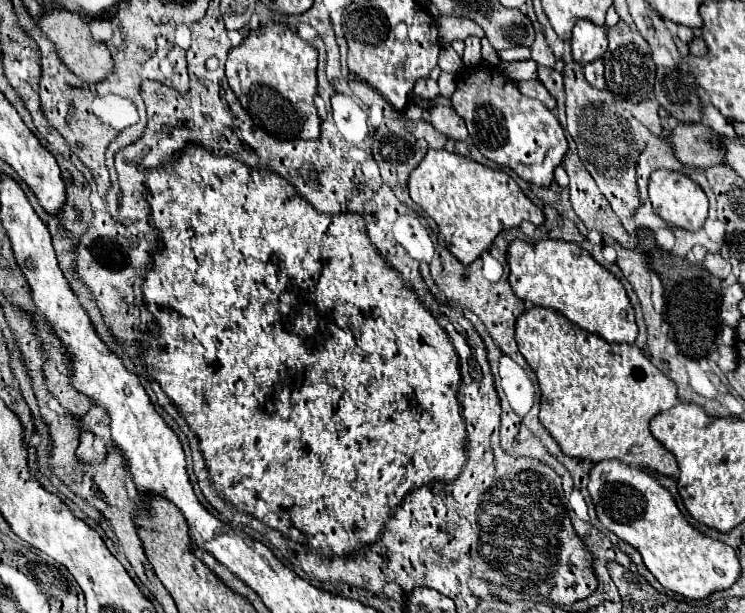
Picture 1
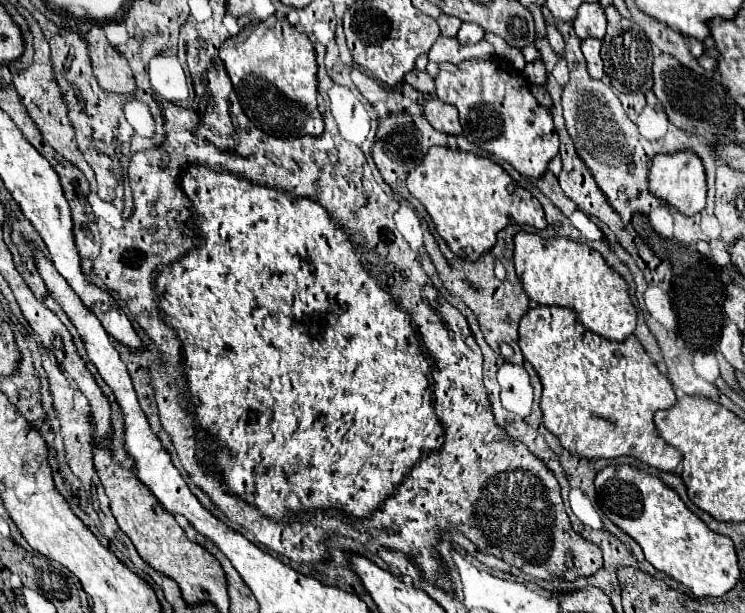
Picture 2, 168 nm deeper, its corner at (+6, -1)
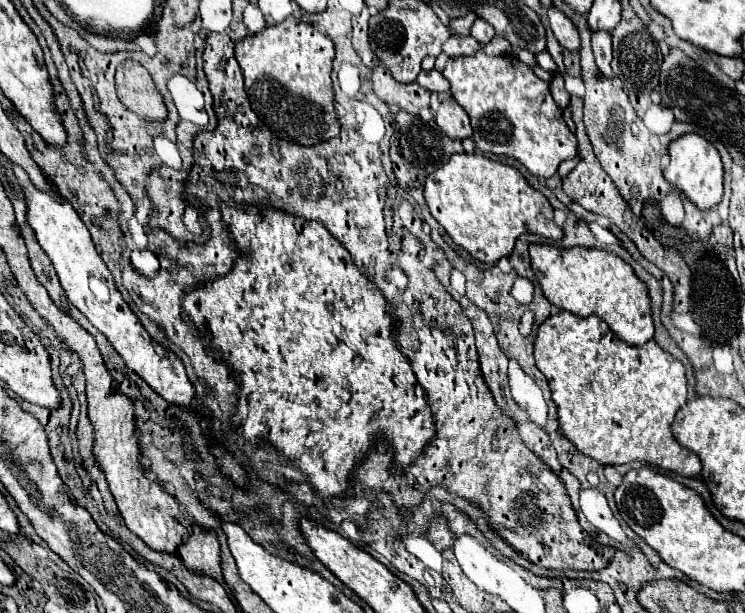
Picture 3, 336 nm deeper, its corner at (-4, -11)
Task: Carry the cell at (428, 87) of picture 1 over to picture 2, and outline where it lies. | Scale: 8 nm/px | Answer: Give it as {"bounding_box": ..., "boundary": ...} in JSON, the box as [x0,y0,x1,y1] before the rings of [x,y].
{"bounding_box":[405,69,435,93],"boundary":[[[415,69],[415,73],[407,73],[405,81],[415,87],[419,93],[433,93],[435,91],[435,81],[427,71],[419,71]]]}

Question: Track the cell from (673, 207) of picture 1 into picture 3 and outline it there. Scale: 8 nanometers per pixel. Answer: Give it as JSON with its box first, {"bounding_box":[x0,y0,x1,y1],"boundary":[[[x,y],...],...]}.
{"bounding_box":[665,133,723,209],"boundary":[[[685,133],[669,143],[669,165],[665,167],[665,179],[679,187],[699,209],[711,209],[723,197],[723,163],[719,151],[697,133]]]}

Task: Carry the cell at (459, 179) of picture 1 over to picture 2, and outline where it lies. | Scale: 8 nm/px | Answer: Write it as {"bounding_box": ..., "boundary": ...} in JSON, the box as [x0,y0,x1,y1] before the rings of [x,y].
{"bounding_box":[407,147,545,261],"boundary":[[[431,147],[423,161],[407,177],[409,193],[419,199],[435,223],[435,231],[449,249],[469,261],[477,261],[493,249],[497,233],[507,225],[531,225],[545,229],[541,203],[491,159],[449,147]]]}

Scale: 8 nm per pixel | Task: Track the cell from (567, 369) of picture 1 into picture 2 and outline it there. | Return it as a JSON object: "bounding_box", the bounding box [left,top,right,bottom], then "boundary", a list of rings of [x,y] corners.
{"bounding_box":[519,307,681,471],"boundary":[[[531,307],[519,325],[519,347],[523,357],[537,371],[543,395],[541,411],[543,425],[561,441],[561,445],[585,459],[615,459],[637,457],[639,461],[657,467],[659,471],[677,471],[681,453],[667,445],[655,431],[653,415],[659,409],[669,409],[675,403],[675,391],[669,379],[659,371],[655,361],[643,351],[635,335],[617,343],[609,341],[577,323],[575,313],[565,307]]]}

